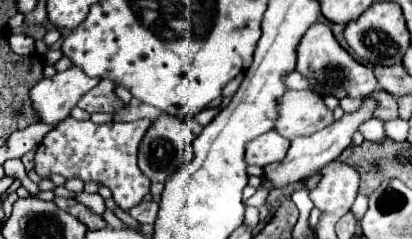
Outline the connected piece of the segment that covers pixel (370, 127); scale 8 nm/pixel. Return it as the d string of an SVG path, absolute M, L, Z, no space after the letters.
M369 118L359 126L359 132L365 136L365 140L371 142L381 142L381 138L385 138L383 134L383 122L379 118Z

